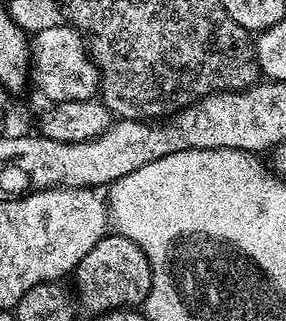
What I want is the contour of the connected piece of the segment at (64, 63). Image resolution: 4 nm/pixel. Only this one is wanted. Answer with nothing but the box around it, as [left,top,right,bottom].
[32,23,99,103]

